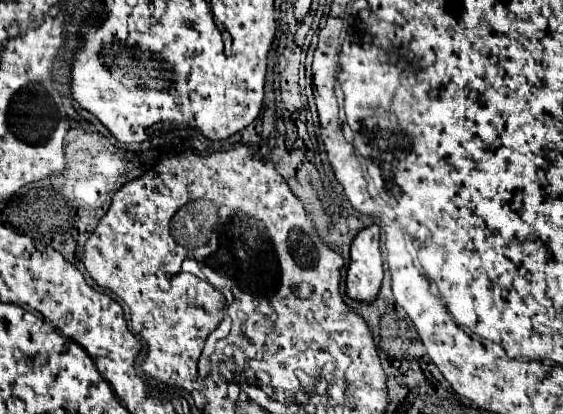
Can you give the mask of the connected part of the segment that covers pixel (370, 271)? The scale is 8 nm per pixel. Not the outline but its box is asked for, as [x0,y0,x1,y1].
[347,226,383,302]

